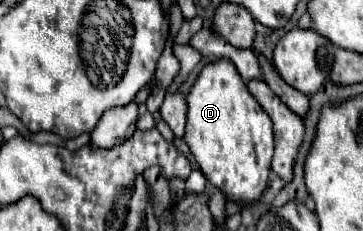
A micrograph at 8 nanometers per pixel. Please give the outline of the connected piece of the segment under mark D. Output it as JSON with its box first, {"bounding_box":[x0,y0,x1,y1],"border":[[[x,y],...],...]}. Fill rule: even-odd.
{"bounding_box":[186,58,274,202],"border":[[[228,58],[208,62],[198,74],[188,94],[186,136],[192,156],[204,176],[224,188],[226,198],[236,202],[258,200],[268,184],[270,160],[274,152],[274,126],[258,100],[246,92],[246,82]]]}

